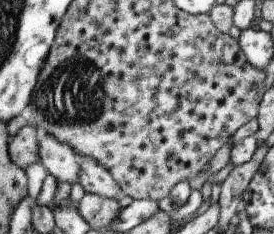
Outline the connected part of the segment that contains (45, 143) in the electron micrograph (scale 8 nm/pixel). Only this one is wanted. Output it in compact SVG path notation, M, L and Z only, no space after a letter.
M41 133L40 156L42 164L59 182L79 182L81 164L77 152L50 133Z

